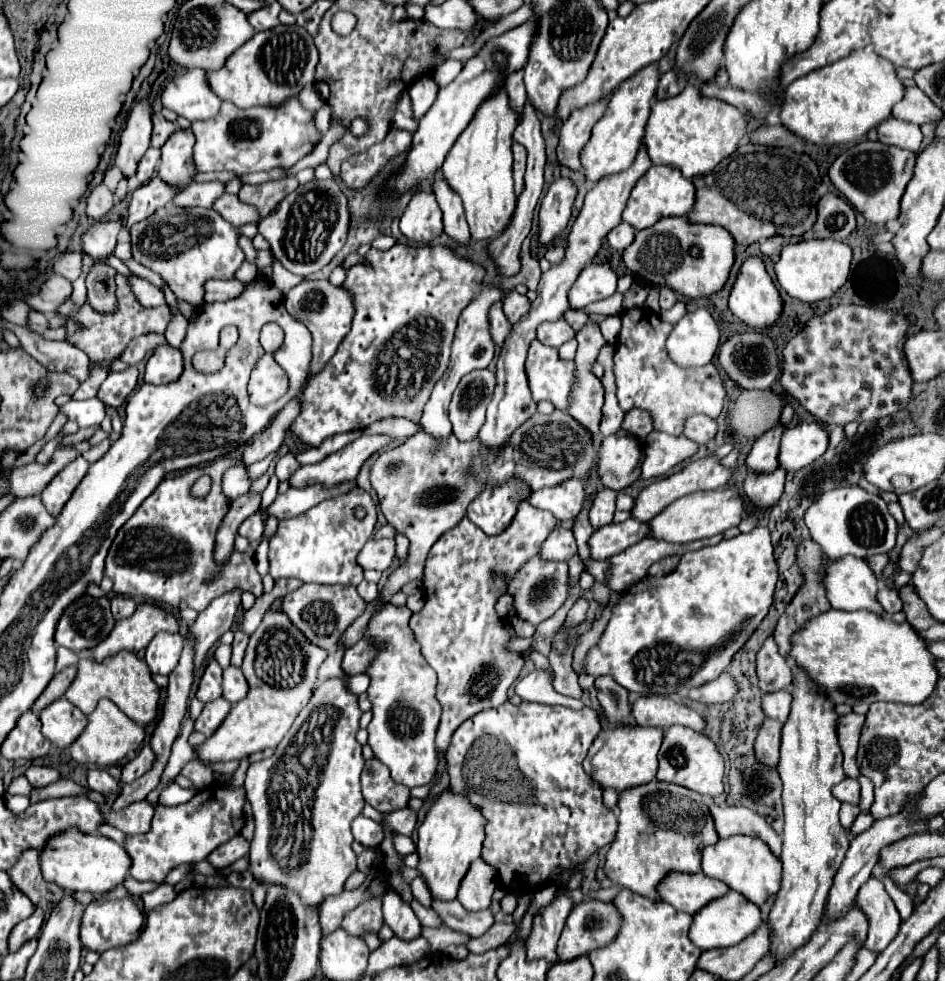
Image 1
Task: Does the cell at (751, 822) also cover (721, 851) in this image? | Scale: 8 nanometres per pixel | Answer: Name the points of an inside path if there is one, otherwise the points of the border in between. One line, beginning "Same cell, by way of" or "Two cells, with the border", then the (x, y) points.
Two cells, with the border (719, 839), (726, 839), (735, 835), (756, 837), (766, 842), (774, 856), (779, 857)

